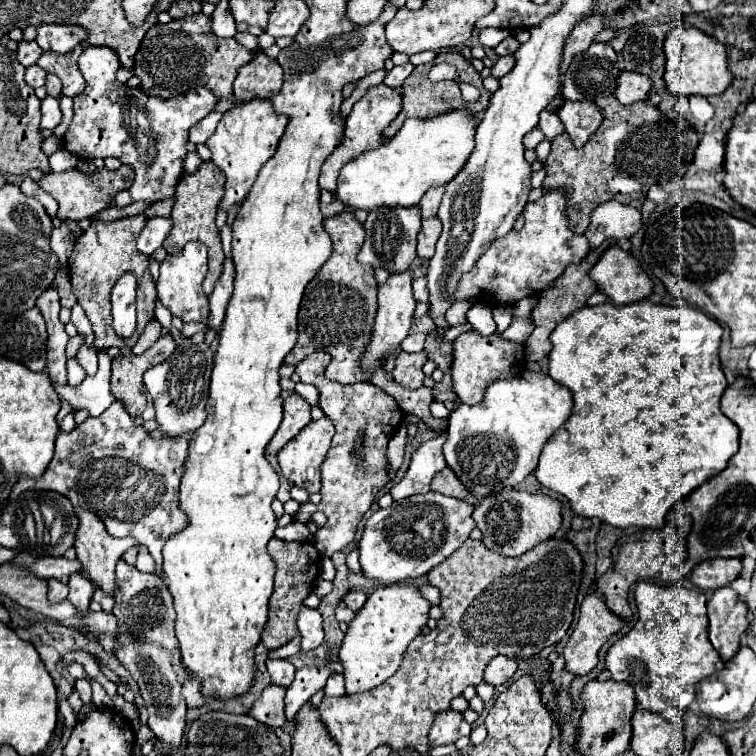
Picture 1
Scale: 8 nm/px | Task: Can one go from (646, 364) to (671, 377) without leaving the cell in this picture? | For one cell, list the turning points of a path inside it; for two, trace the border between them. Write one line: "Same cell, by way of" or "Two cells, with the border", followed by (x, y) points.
Same cell, by way of (659, 366)

